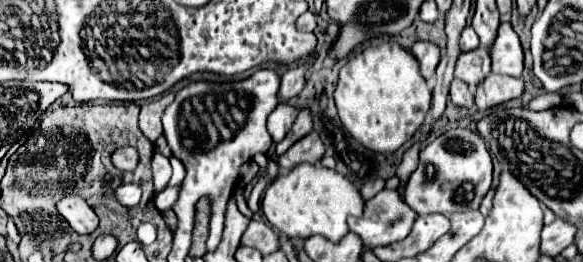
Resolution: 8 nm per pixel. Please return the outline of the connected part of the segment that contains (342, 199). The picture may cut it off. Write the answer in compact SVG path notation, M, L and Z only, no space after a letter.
M299 163L295 165L289 173L279 175L263 193L261 209L267 217L267 221L283 235L289 239L307 239L311 235L323 235L331 241L341 239L349 229L347 229L347 217L361 217L363 215L363 197L359 189L343 175L339 175L335 169L327 169L321 165L309 165L309 163Z

